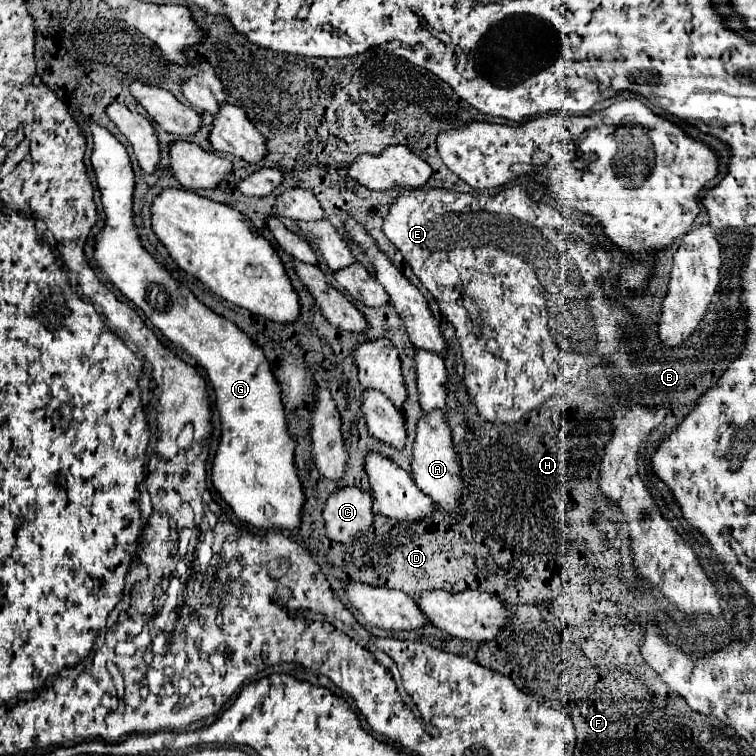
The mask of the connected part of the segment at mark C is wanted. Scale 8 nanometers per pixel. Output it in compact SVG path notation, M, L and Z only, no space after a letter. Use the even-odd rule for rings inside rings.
M344 487L330 495L322 517L328 537L336 543L350 545L374 523L372 495L358 487Z

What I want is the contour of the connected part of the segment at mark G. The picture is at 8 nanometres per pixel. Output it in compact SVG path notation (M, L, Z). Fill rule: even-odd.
M88 123L92 137L94 137L94 151L92 151L92 167L98 179L98 189L102 193L102 207L106 211L106 227L96 237L94 257L98 267L108 279L136 305L140 307L146 317L162 331L166 339L174 345L186 349L208 373L210 383L216 391L216 409L222 421L222 439L220 449L212 463L212 483L220 497L232 507L240 521L246 521L254 527L262 529L298 529L302 525L302 509L306 503L304 487L298 477L298 469L294 463L294 439L288 433L288 421L284 415L282 405L282 389L270 369L268 359L264 357L262 349L252 343L252 339L236 327L232 321L216 315L206 305L202 305L188 287L180 285L170 277L170 273L154 261L154 257L142 247L140 235L136 233L134 225L134 169L128 157L126 147L104 127Z

